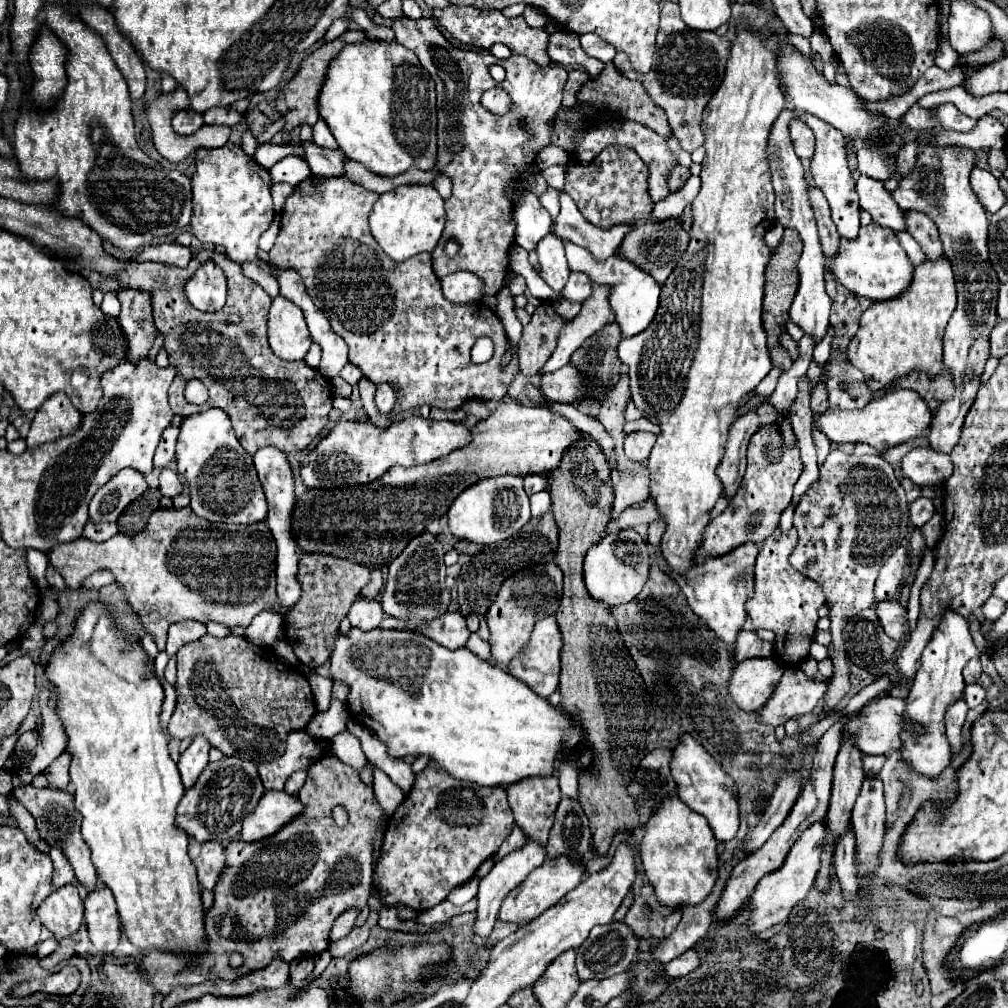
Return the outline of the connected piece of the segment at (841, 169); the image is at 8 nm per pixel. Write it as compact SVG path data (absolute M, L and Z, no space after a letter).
M806 114L804 122L812 128L812 132L816 134L816 152L810 160L810 174L816 182L816 188L822 190L822 194L826 196L828 204L830 204L830 212L832 212L832 222L836 224L836 230L840 234L840 238L846 240L854 240L858 238L858 230L860 230L860 206L858 206L858 194L856 194L856 182L848 170L846 164L846 154L844 154L844 140L840 130L836 130L834 126L826 124L824 120Z

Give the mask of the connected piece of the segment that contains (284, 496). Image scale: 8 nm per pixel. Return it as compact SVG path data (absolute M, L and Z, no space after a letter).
M260 448L254 454L254 466L258 472L258 478L264 486L266 498L268 498L268 506L270 506L270 514L268 514L268 528L276 540L278 546L278 554L276 554L276 578L278 578L278 598L280 602L284 602L286 606L292 606L300 600L300 582L298 582L298 560L300 554L296 550L296 538L292 532L292 514L294 514L294 506L296 506L296 494L294 494L294 472L290 468L290 462L286 458L284 452L276 450L276 448Z

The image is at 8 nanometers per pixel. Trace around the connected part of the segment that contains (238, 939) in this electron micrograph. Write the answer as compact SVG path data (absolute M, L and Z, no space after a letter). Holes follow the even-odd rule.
M326 754L308 768L308 778L298 792L306 810L300 818L294 818L284 830L276 832L272 838L260 842L232 840L226 848L226 868L220 876L220 886L214 890L214 906L206 912L206 936L210 942L210 952L198 958L188 958L182 954L166 952L146 952L138 964L146 974L148 982L158 994L168 996L170 990L178 986L194 986L206 980L236 980L254 970L266 968L274 958L290 964L296 958L312 958L328 950L330 930L334 920L350 908L362 910L372 892L372 850L376 840L376 830L388 822L388 814L378 804L372 786L366 786L352 766L340 762L336 754ZM344 806L348 812L348 824L340 828L332 818L332 808ZM232 952L240 952L246 962L240 968L232 968L228 958Z

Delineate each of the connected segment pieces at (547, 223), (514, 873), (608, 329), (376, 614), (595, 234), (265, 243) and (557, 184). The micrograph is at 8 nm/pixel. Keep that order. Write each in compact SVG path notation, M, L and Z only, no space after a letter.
M522 192L514 202L516 218L516 244L532 252L544 234L552 232L552 218L538 202L536 194Z
M526 842L526 846L524 846L522 850L516 850L516 854L508 854L508 858L502 858L500 862L496 862L496 866L492 868L492 872L480 880L476 922L474 922L474 926L472 926L474 936L482 936L482 938L488 938L488 936L490 936L490 932L492 932L492 928L494 928L494 922L496 922L496 916L498 916L498 910L500 910L502 900L506 898L506 894L508 894L518 882L522 882L536 866L542 866L544 860L546 860L546 850L544 850L544 846L540 846L538 842Z
M612 322L594 336L590 336L572 354L570 364L580 366L588 382L600 382L600 386L616 386L622 368L622 362L616 354L620 340L622 340L622 330L618 322Z
M362 596L352 604L352 610L348 612L348 620L354 628L360 630L374 630L380 626L384 618L382 606L376 600L364 600Z
M564 192L560 194L560 204L562 204L562 210L554 224L554 236L590 250L598 260L612 256L620 246L620 242L624 240L624 236L634 226L632 222L630 224L622 222L612 230L600 230L592 226L588 220L584 220L584 216L578 212L576 204L572 202L572 198L568 198L568 194Z
M276 214L276 216L274 216L274 220L272 220L270 228L260 236L260 248L262 248L262 250L272 250L272 246L274 246L274 240L276 240L278 232L280 232L280 214Z
M570 162L568 166L550 166L550 168L542 170L542 176L544 176L544 180L550 186L554 186L554 188L560 190L564 186L564 174L566 174L566 170L570 170L572 166L574 166L574 162Z

